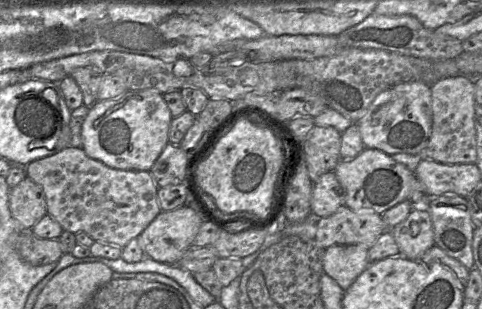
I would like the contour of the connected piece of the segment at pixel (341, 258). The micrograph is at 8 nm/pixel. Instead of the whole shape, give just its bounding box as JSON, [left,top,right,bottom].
[323,245,368,291]

